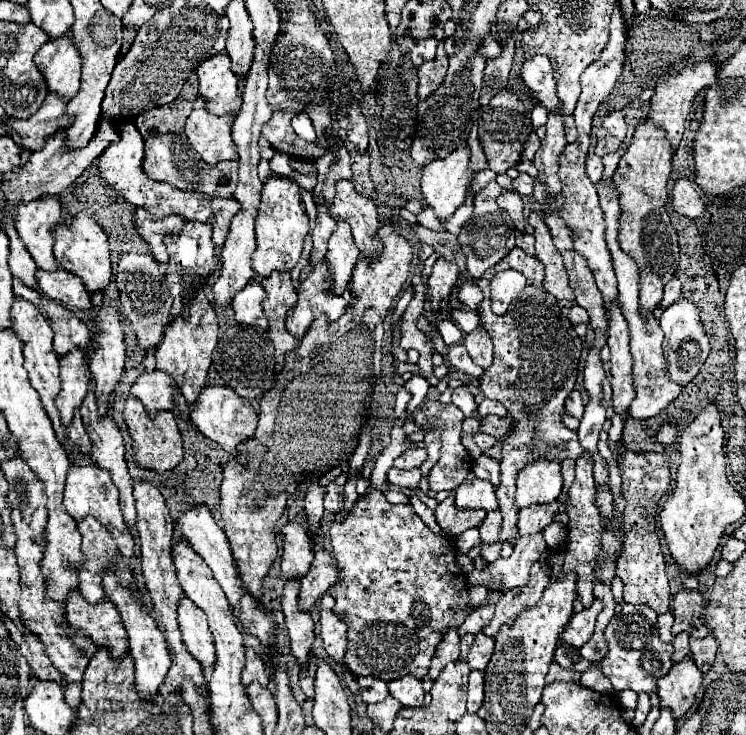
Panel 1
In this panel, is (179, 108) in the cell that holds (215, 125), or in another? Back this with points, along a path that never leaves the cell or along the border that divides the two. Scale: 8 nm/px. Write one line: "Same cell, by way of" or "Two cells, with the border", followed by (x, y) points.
Two cells, with the border (199, 96), (194, 101), (192, 112), (185, 124), (184, 133), (191, 146), (194, 146), (194, 149), (198, 151), (202, 159), (208, 164)

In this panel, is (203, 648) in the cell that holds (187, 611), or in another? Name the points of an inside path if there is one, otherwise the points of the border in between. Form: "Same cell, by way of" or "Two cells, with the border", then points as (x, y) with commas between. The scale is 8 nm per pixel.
Same cell, by way of (195, 629)

